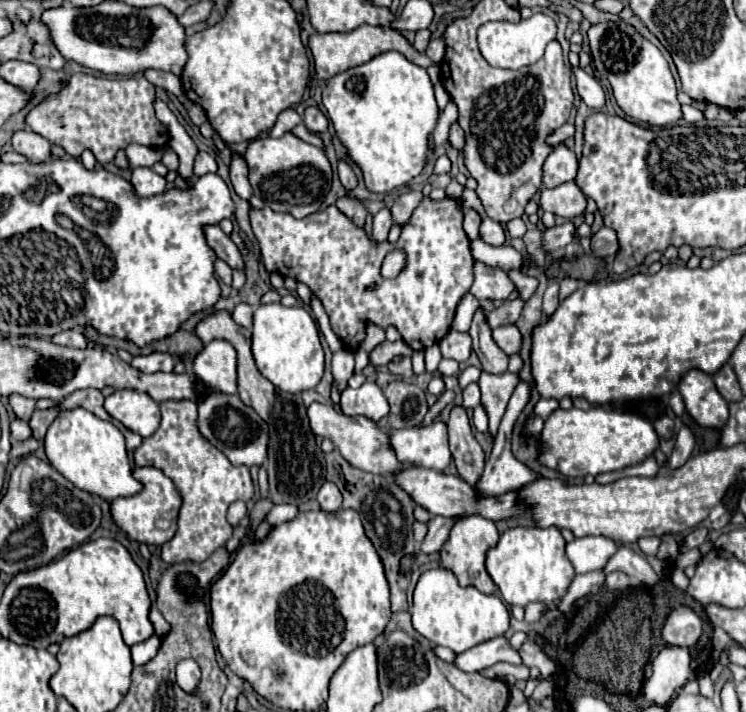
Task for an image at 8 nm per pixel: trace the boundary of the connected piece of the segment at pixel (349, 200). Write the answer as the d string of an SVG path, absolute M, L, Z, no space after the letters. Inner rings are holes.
M346 195L346 197L340 197L340 199L336 201L336 205L338 205L338 209L340 209L342 213L348 213L348 217L352 217L352 221L356 221L356 225L360 225L360 227L364 225L368 211L366 211L366 207L360 203L360 199L356 199L356 197L352 197L352 195Z

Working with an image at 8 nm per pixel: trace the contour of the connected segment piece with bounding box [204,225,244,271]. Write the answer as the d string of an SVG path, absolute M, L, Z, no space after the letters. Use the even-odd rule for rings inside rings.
M204 225L204 235L206 235L206 241L208 241L210 249L216 253L216 257L220 257L222 261L226 261L232 269L240 269L240 271L244 269L242 255L238 251L238 247L220 229L220 225Z

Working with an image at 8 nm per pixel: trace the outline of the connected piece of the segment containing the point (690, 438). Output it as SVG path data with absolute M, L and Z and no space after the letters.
M684 425L684 427L678 431L678 435L676 435L674 451L672 451L670 459L668 459L670 467L672 467L672 469L678 469L680 465L684 465L684 463L688 461L690 453L692 453L692 449L694 449L694 435L692 435L692 431Z

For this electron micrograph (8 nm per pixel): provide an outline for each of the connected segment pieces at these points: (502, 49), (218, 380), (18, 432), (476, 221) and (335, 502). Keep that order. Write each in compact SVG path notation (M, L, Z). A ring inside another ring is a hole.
M534 13L532 17L520 23L508 23L508 21L484 23L477 31L477 42L482 56L493 67L504 69L520 69L536 63L544 55L546 45L554 37L556 37L556 23L552 17L544 13Z
M212 339L194 357L192 369L210 387L222 393L236 393L236 351L224 339Z
M14 419L12 425L10 425L10 429L12 429L12 439L16 439L16 441L24 441L24 439L32 437L30 425L24 423L24 421L20 421L20 419Z
M464 209L464 231L468 233L470 239L480 239L480 223L482 217L474 209Z
M324 483L316 495L316 501L320 503L320 509L322 511L328 511L328 513L334 513L340 509L342 505L342 497L340 497L340 491L336 489L336 485L332 483Z

